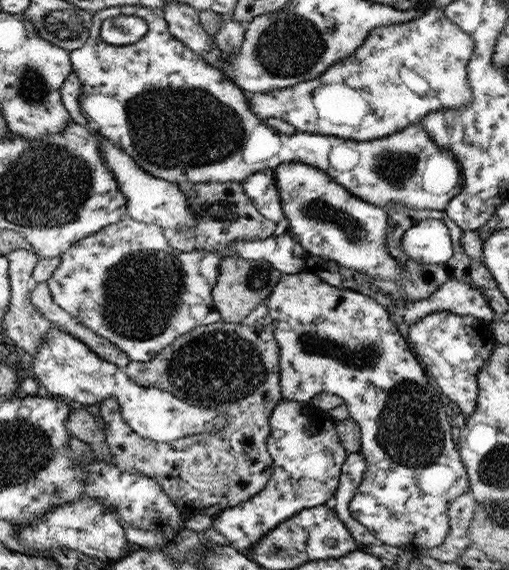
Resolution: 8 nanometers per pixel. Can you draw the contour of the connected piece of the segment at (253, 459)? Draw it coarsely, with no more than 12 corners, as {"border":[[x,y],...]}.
{"border":[[265,302],[122,370],[227,413],[160,444],[99,405],[120,469],[156,479],[186,518],[262,492],[284,399]]}

